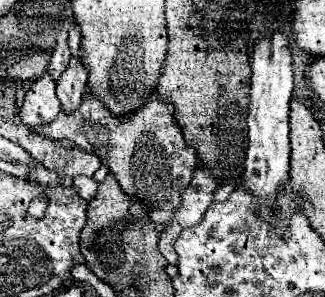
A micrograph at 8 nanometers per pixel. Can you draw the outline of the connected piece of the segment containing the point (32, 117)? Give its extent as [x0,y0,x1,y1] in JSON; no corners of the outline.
[20,75,60,129]

